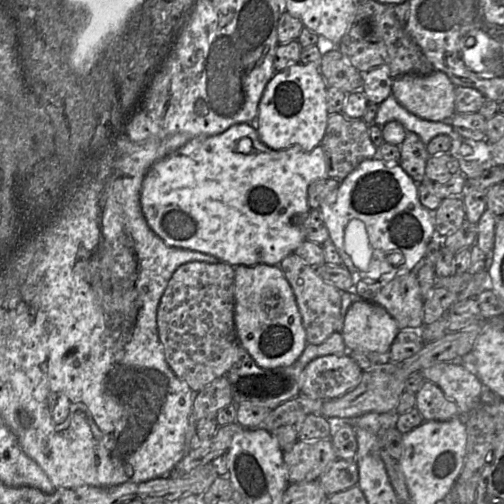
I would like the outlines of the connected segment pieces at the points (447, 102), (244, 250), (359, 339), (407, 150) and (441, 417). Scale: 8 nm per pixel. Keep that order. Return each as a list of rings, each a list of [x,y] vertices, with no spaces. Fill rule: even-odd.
[[[434,70],[428,75],[406,74],[393,79],[392,95],[410,113],[429,121],[448,121],[455,114],[456,86],[448,76]]]
[[[239,123],[216,135],[193,138],[178,150],[156,162],[144,178],[140,201],[147,224],[169,246],[210,254],[219,258],[221,262],[233,266],[257,264],[280,265],[280,262],[285,257],[294,253],[296,248],[306,240],[304,221],[311,209],[307,201],[309,185],[316,180],[326,178],[329,177],[327,176],[325,154],[321,145],[311,151],[303,150],[299,146],[274,150],[267,147],[260,140],[255,127],[249,123]]]
[[[357,298],[347,310],[341,334],[348,351],[387,355],[399,330],[384,307]]]
[[[406,131],[400,147],[400,166],[416,182],[426,180],[425,169],[429,153],[420,137],[414,132]]]
[[[425,381],[415,395],[416,408],[419,410],[425,421],[448,421],[455,417],[467,416],[462,415],[455,402],[446,397],[444,392],[433,382]]]

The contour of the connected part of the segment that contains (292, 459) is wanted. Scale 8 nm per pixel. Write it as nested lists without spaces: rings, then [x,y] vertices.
[[[330,439],[298,440],[291,449],[283,452],[290,483],[317,480],[337,458]]]

